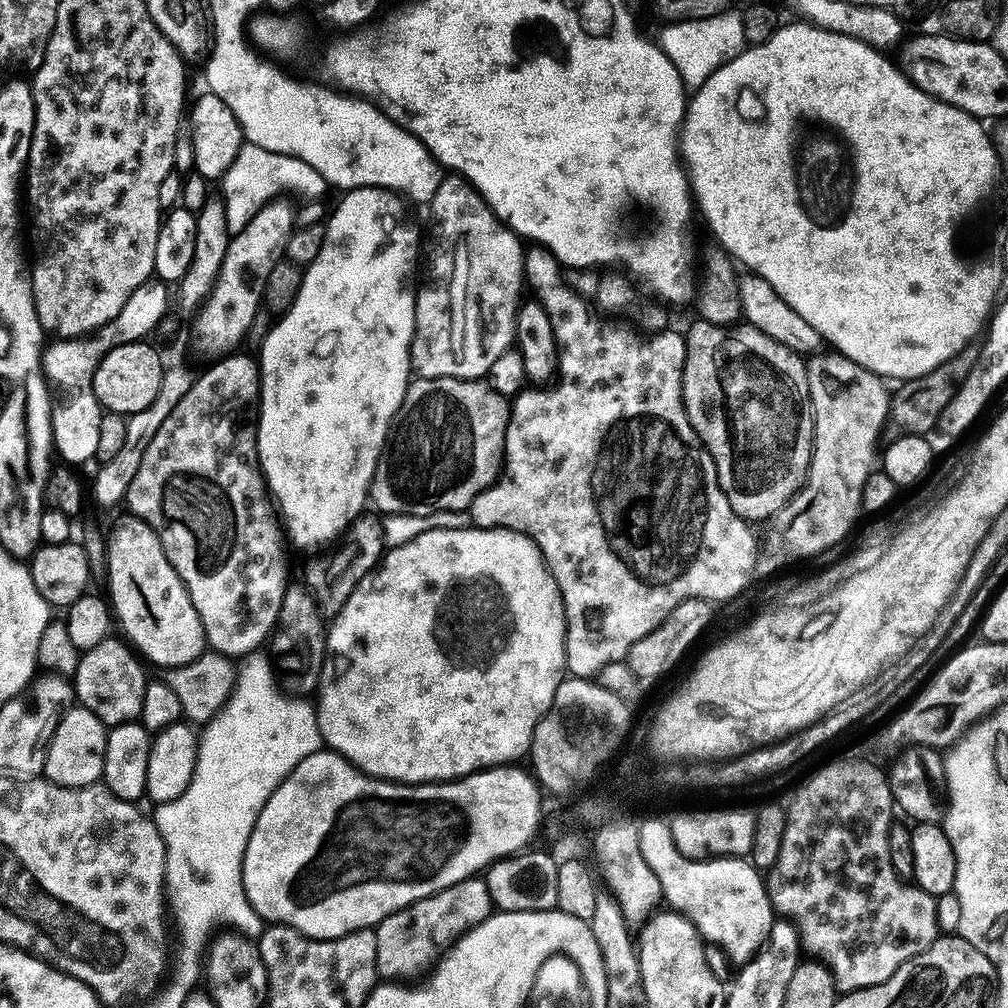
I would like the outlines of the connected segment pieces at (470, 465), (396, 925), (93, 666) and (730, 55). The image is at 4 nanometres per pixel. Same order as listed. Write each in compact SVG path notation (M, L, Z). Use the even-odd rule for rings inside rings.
M416 378L409 383L404 401L399 410L394 414L392 424L388 428L388 437L384 443L384 449L380 455L380 460L376 464L376 473L372 479L370 489L370 500L374 505L377 504L381 508L381 513L408 513L410 515L424 516L433 510L440 509L442 511L460 511L471 509L472 500L482 490L489 487L492 481L498 475L498 469L502 464L502 455L504 448L504 430L508 425L508 414L510 404L503 396L497 395L495 391L483 379L478 380L459 380L458 378Z
M475 875L468 880L454 882L454 886L446 886L446 890L438 890L414 902L406 911L390 914L374 929L377 973L388 982L408 978L404 976L418 971L427 960L435 961L445 949L456 943L459 936L481 924L487 916L493 915L493 912L490 890L484 879Z
M109 638L83 652L74 673L74 696L79 707L90 710L106 726L130 724L139 717L142 694L149 682L141 657L120 640Z
M729 10L709 20L679 20L668 22L660 32L658 43L660 49L674 62L678 74L682 78L685 89L701 88L726 62L730 62L738 53L744 51L746 41L742 34L742 15L739 11Z

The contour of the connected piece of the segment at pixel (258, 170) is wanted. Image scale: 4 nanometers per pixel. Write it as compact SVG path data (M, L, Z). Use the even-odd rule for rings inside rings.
M247 142L240 145L230 170L222 177L223 184L222 203L226 212L226 226L232 234L240 232L242 226L246 226L246 222L250 222L250 218L254 218L254 214L262 210L262 206L285 193L282 191L286 188L300 188L301 197L304 198L320 198L326 191L322 174L318 174L314 166L293 156L278 154L274 150L262 150L262 146Z

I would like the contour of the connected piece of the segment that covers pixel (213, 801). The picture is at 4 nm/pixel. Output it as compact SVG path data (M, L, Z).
M249 654L243 657L241 666L235 673L234 689L225 701L224 707L213 718L203 725L204 730L198 740L196 749L196 765L194 766L194 774L190 786L186 786L186 790L178 797L165 804L156 804L154 810L154 819L156 828L162 834L162 842L166 850L166 866L164 867L164 879L166 881L166 898L170 903L170 910L176 914L176 922L180 926L180 938L184 942L184 948L188 952L184 952L180 956L180 960L186 967L192 968L201 963L201 953L205 951L206 941L213 935L215 926L219 920L229 920L231 927L235 931L249 937L259 937L264 931L266 924L261 920L260 915L254 910L254 906L250 906L250 898L246 898L246 890L242 882L242 862L246 854L246 842L250 842L250 834L254 830L254 822L258 818L258 814L262 814L262 806L266 806L266 802L270 798L270 794L274 794L274 790L288 775L294 770L294 766L298 766L298 762L302 762L302 758L306 758L310 754L321 751L322 741L320 739L320 727L316 721L316 709L307 699L289 698L282 694L278 687L278 676L274 671L273 665L270 663L267 655Z

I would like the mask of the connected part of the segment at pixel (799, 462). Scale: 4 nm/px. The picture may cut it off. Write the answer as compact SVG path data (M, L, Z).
M699 318L686 331L682 374L684 409L716 467L716 477L730 506L743 520L767 521L804 485L812 457L812 404L808 400L808 365L799 352L774 342L751 326L723 328Z

